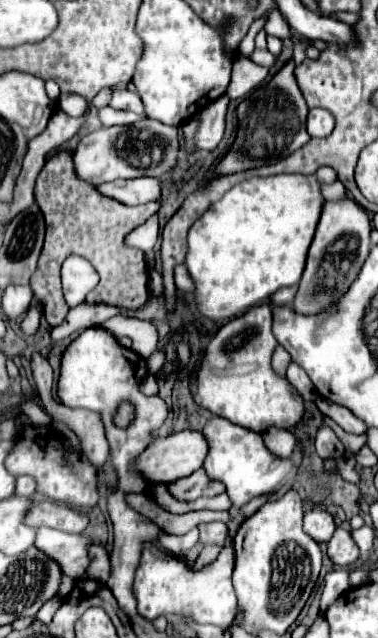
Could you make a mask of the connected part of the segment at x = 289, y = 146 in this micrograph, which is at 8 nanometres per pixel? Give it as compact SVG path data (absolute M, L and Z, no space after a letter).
M289 59L271 81L257 87L237 105L237 137L229 153L217 163L213 175L231 175L261 165L277 163L301 149L311 137L305 129L307 103L295 81L295 61Z

